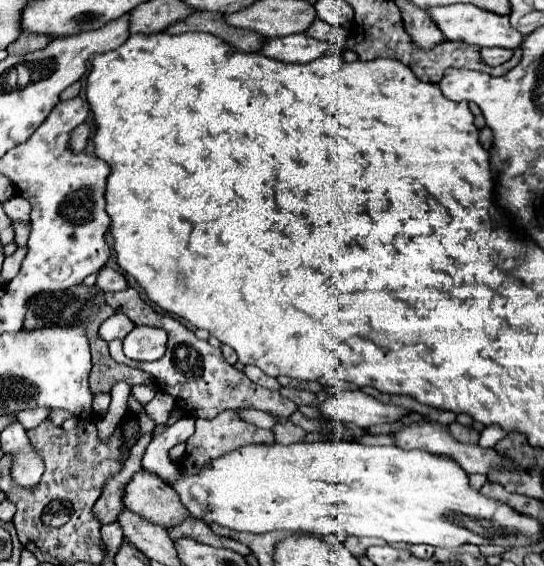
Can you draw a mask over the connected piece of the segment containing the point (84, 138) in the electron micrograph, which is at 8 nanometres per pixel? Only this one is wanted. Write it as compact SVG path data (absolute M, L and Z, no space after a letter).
M82 123L72 131L70 147L73 152L81 152L86 148L91 131L92 128L87 123Z

